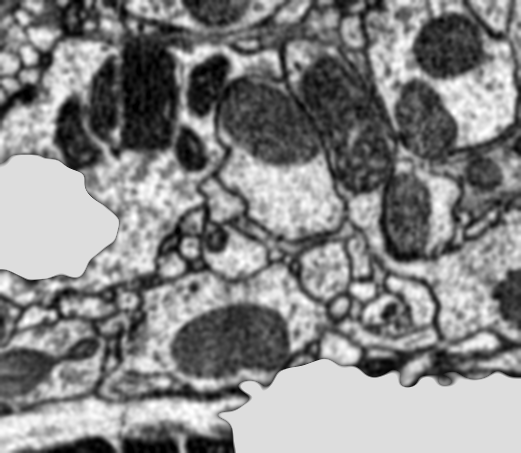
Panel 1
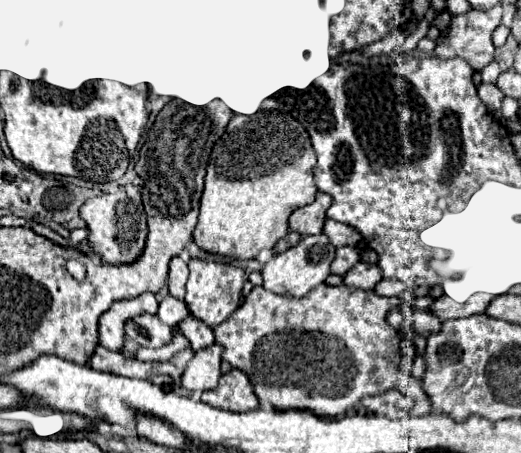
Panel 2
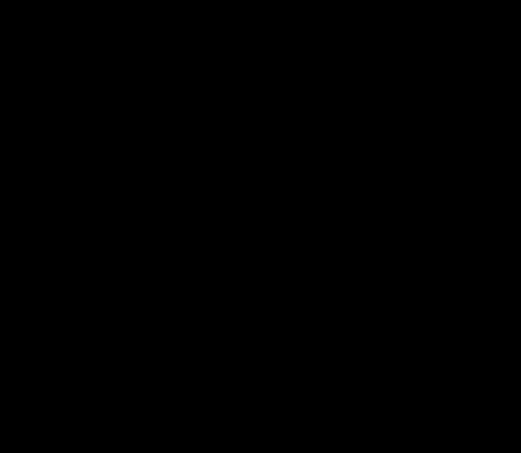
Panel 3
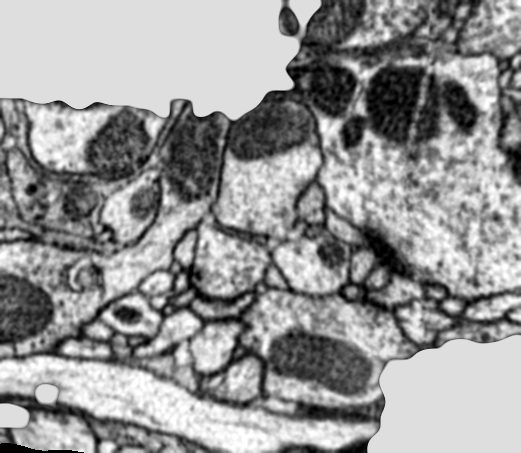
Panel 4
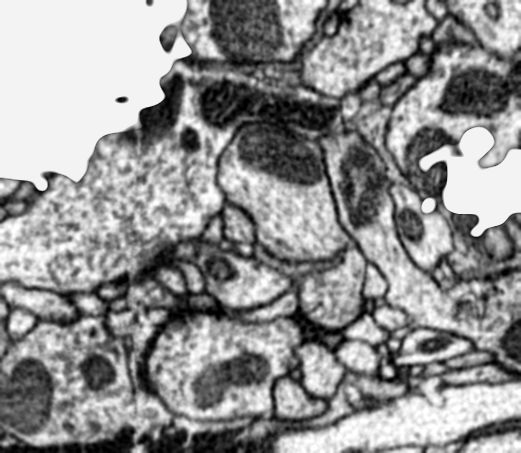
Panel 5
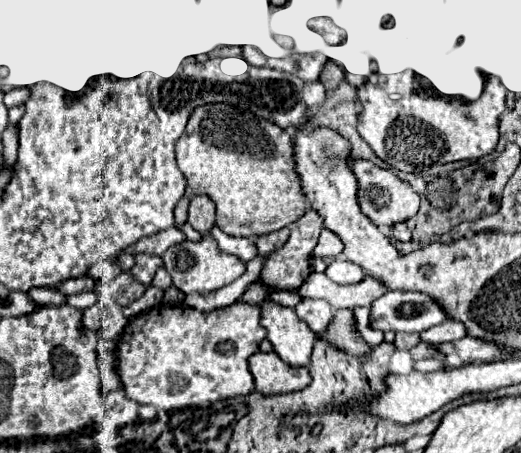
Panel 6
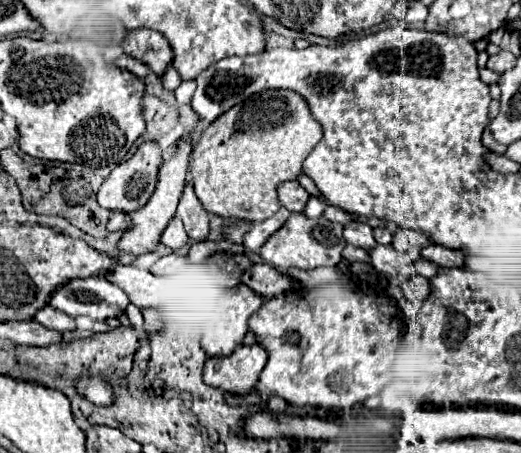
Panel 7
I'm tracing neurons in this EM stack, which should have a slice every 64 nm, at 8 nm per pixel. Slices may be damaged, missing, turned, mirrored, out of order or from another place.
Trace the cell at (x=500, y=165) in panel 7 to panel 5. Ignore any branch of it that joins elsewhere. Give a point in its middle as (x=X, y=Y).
(x=13, y=208)

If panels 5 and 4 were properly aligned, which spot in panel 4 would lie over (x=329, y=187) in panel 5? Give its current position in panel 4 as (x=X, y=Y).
(x=224, y=157)

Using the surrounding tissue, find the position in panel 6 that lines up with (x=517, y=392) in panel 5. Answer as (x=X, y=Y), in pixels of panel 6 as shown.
(x=486, y=370)

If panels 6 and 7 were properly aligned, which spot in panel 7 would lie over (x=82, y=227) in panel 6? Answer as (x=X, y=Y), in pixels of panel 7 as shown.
(x=419, y=198)

